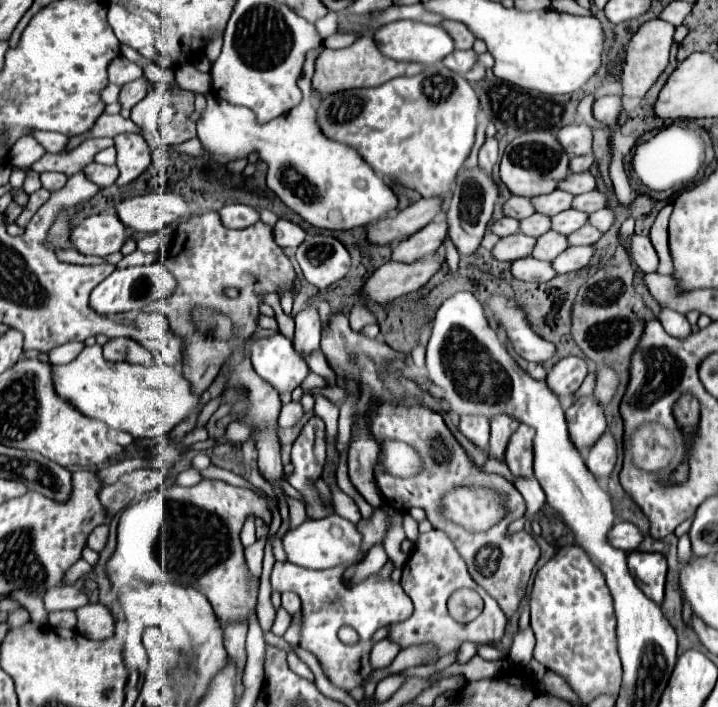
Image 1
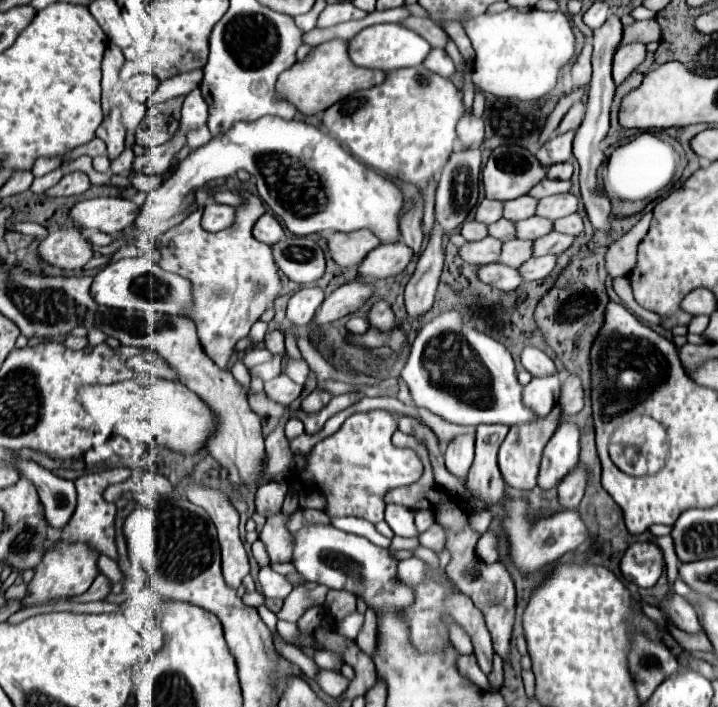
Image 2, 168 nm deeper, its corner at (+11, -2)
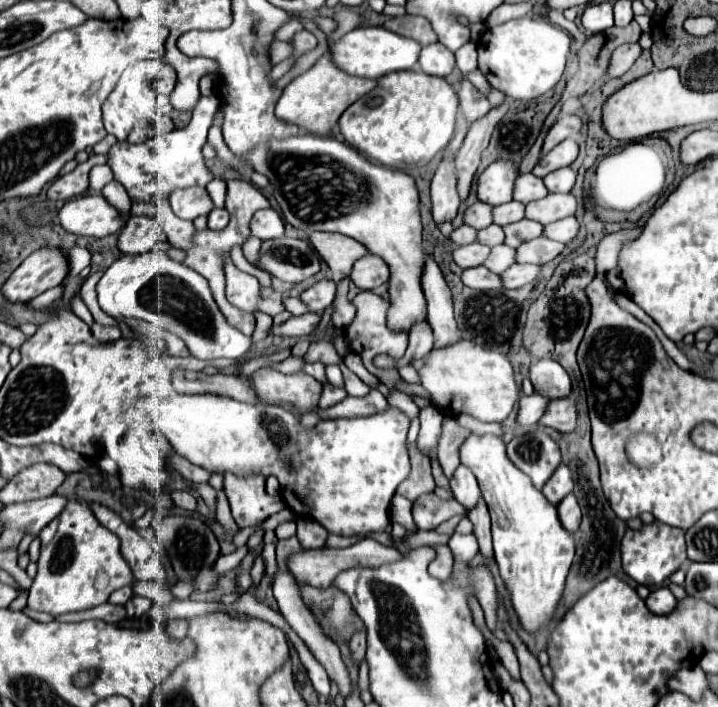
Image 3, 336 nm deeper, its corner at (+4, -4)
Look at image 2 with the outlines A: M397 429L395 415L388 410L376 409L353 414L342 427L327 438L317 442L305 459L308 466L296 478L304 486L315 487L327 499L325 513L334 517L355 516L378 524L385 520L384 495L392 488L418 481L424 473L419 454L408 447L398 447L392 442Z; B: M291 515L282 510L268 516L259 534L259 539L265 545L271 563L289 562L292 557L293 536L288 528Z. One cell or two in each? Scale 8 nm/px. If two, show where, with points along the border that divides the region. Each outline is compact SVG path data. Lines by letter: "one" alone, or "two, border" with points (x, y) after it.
A: one
B: one

